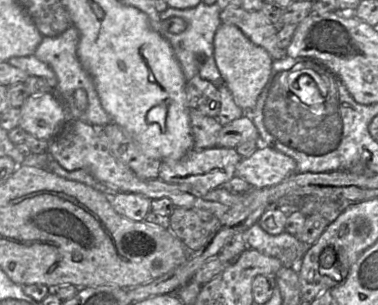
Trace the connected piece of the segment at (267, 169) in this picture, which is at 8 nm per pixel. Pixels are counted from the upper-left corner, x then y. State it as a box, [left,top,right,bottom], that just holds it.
[235,145,296,188]

